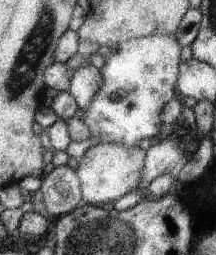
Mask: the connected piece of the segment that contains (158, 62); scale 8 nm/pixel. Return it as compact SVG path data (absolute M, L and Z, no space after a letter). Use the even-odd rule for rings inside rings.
M175 34L131 38L113 47L104 58L105 64L101 69L103 85L93 103L87 109L82 109L82 120L90 129L90 137L97 138L100 143L118 143L126 148L134 148L139 146L142 138L158 136L163 108L172 100L177 86L182 47Z

